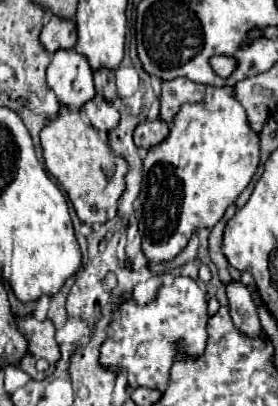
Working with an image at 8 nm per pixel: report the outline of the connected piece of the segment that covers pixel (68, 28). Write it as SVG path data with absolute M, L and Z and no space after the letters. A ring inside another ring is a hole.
M50 16L50 20L42 28L40 44L46 48L48 54L54 54L56 50L74 48L74 44L76 44L76 26L74 26L74 22L58 18L58 16Z

